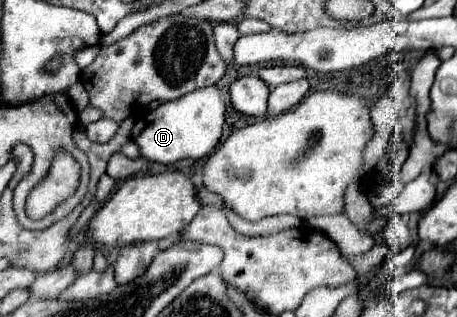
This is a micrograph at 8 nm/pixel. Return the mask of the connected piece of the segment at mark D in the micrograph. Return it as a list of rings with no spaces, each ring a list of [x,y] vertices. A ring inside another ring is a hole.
[[[211,85],[187,93],[181,99],[167,101],[159,109],[149,111],[145,117],[135,121],[131,139],[139,145],[141,155],[149,161],[173,165],[181,159],[203,159],[207,157],[219,143],[221,131],[225,123],[225,101],[221,91]]]

